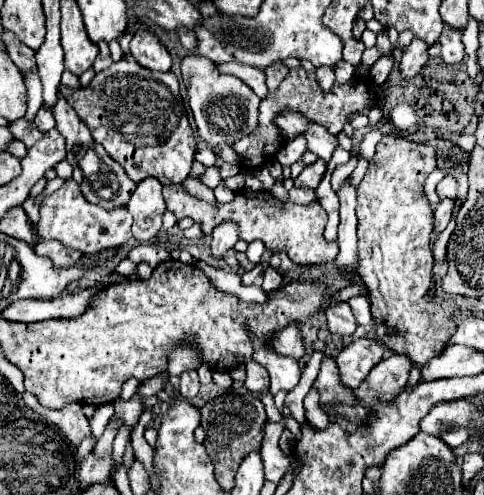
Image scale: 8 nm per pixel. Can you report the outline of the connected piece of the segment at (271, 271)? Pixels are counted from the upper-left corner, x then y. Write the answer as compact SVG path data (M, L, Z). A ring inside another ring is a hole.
M268 266L268 268L264 270L262 278L264 278L262 290L264 290L266 294L270 294L270 292L276 292L276 290L282 286L282 276L280 276L280 272L278 272L276 268L272 268L272 266Z

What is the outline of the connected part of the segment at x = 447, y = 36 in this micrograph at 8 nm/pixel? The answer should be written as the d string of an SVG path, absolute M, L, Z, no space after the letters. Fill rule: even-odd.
M450 26L444 28L444 32L440 36L440 46L442 46L440 58L446 64L458 64L458 62L462 62L462 58L464 58L462 34L464 34L464 30L452 30Z

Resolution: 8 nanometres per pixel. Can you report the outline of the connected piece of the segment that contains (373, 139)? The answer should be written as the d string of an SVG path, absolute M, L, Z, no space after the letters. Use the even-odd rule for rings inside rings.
M372 130L372 132L368 132L366 136L364 136L364 140L360 142L360 146L358 146L358 152L356 152L356 156L358 158L364 158L364 160L372 160L372 156L374 156L374 148L376 148L376 144L378 144L378 140L382 138L382 134L380 132L376 132L376 130Z

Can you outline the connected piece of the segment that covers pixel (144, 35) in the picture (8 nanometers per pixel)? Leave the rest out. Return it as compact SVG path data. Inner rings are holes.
M138 30L134 34L130 52L140 66L150 68L150 70L168 72L172 66L172 58L170 58L168 50L162 46L162 42L154 34L150 34L146 30Z

